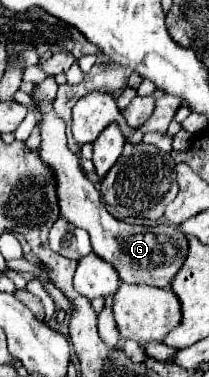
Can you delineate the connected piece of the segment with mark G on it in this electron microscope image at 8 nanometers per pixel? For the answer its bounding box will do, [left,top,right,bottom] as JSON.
[32,77,188,287]

